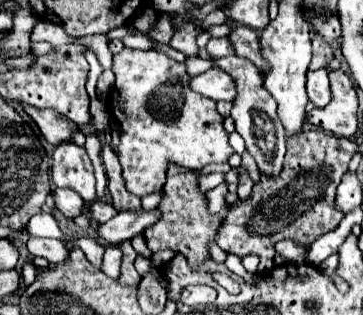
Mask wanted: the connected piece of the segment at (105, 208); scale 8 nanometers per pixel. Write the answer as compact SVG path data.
M94 201L94 203L90 203L90 205L88 205L88 211L90 211L92 219L98 221L98 223L106 223L106 221L112 219L114 215L118 215L118 211L114 209L114 205L110 205L110 203L106 203L106 201Z

